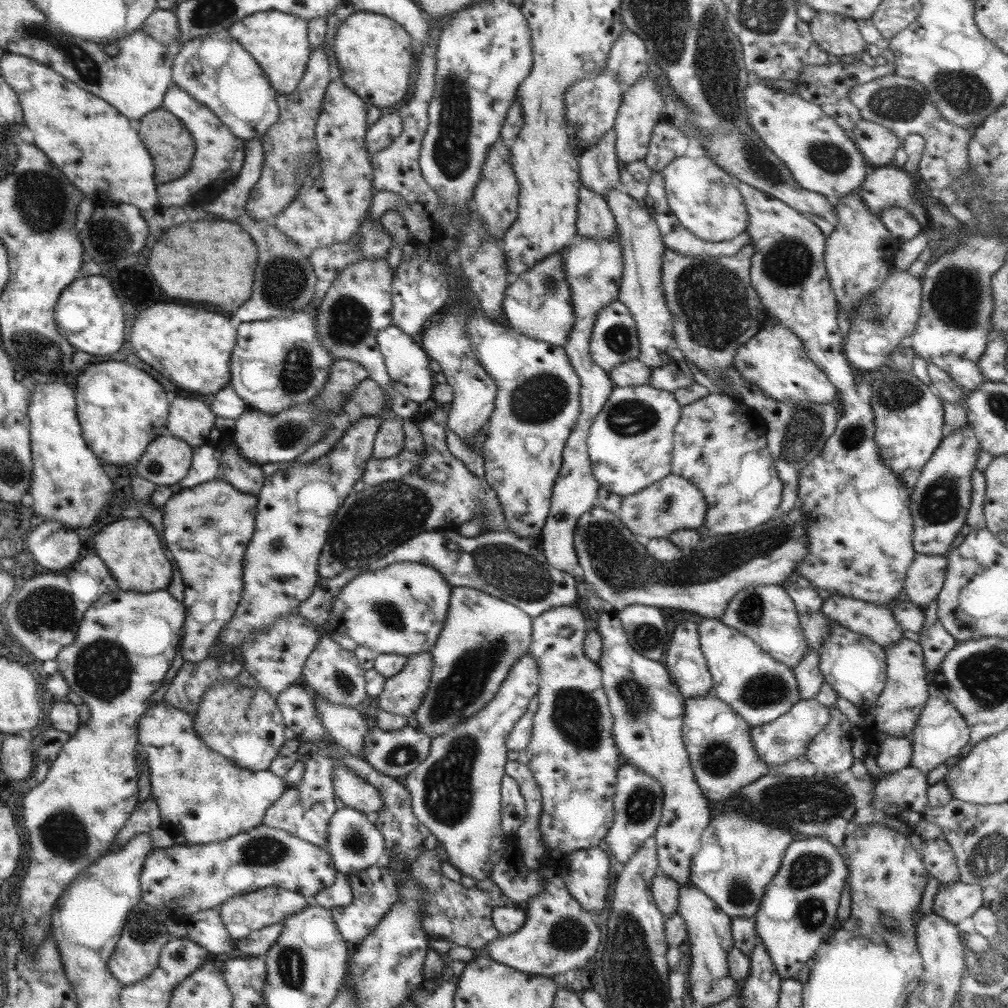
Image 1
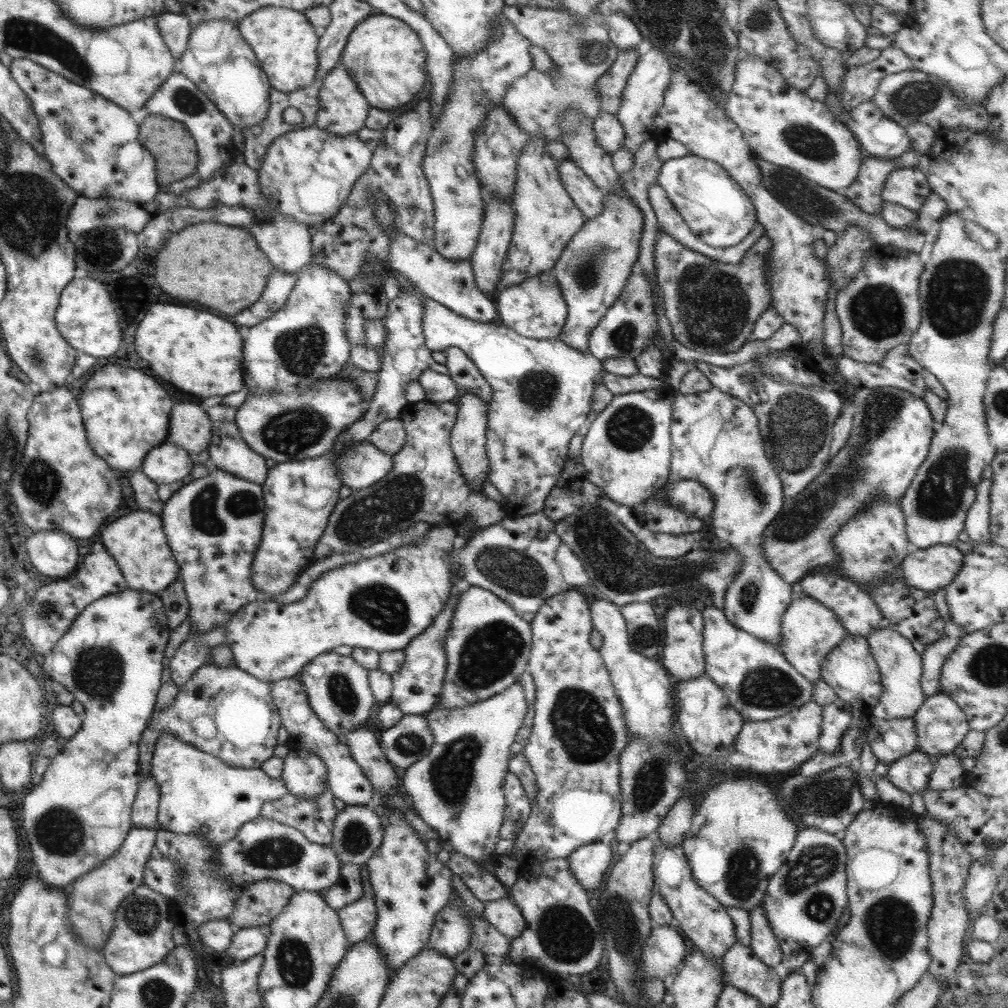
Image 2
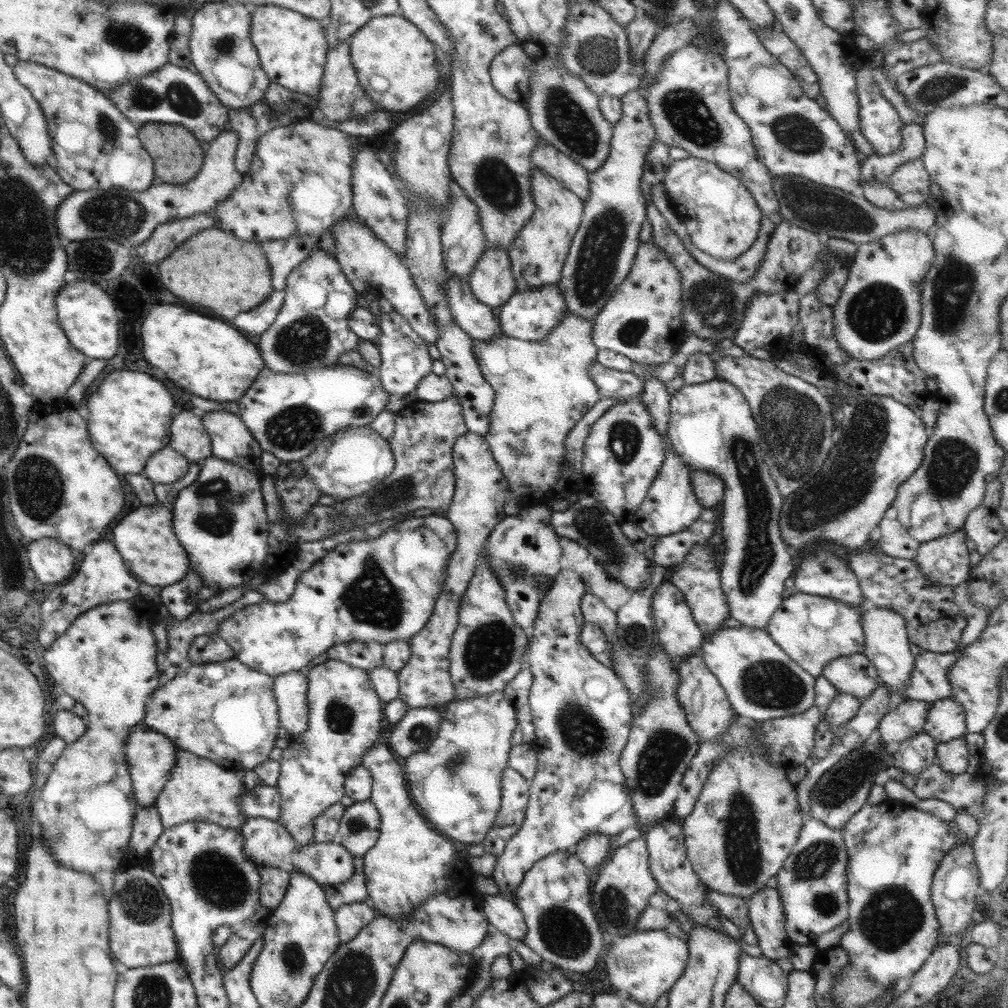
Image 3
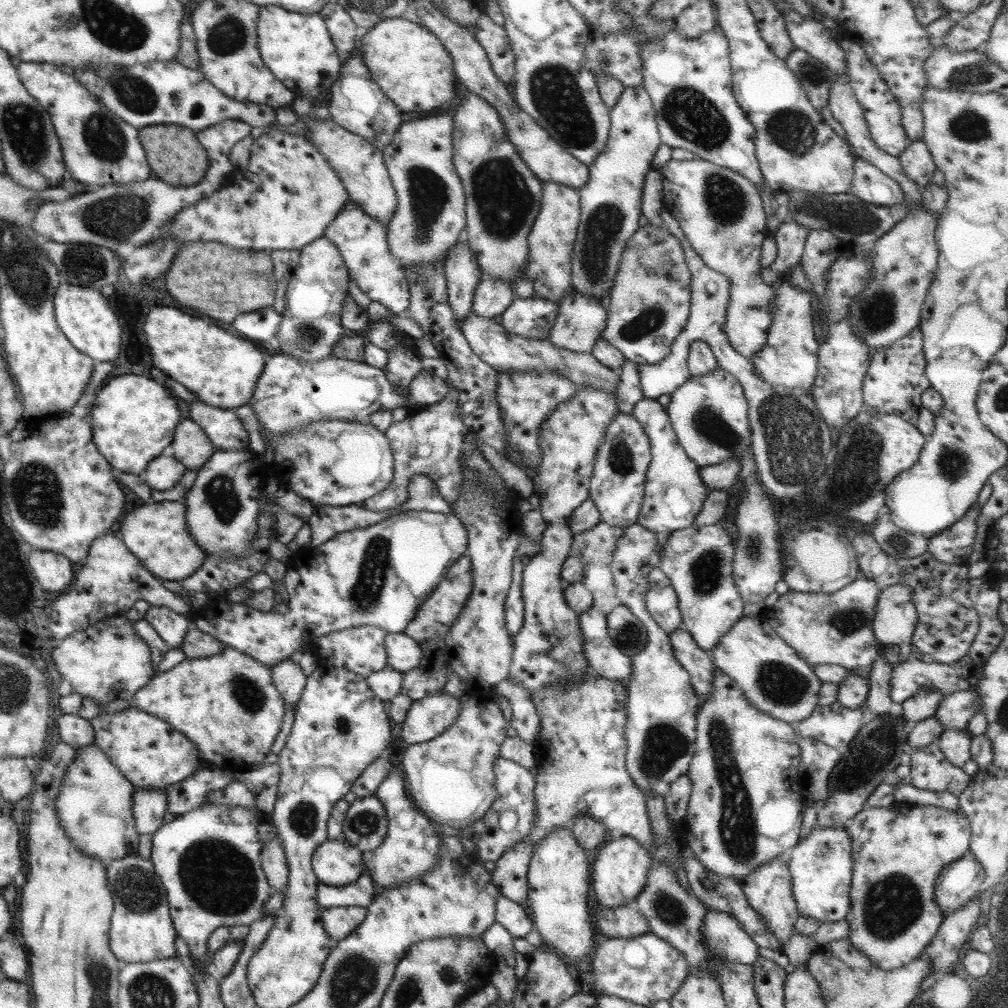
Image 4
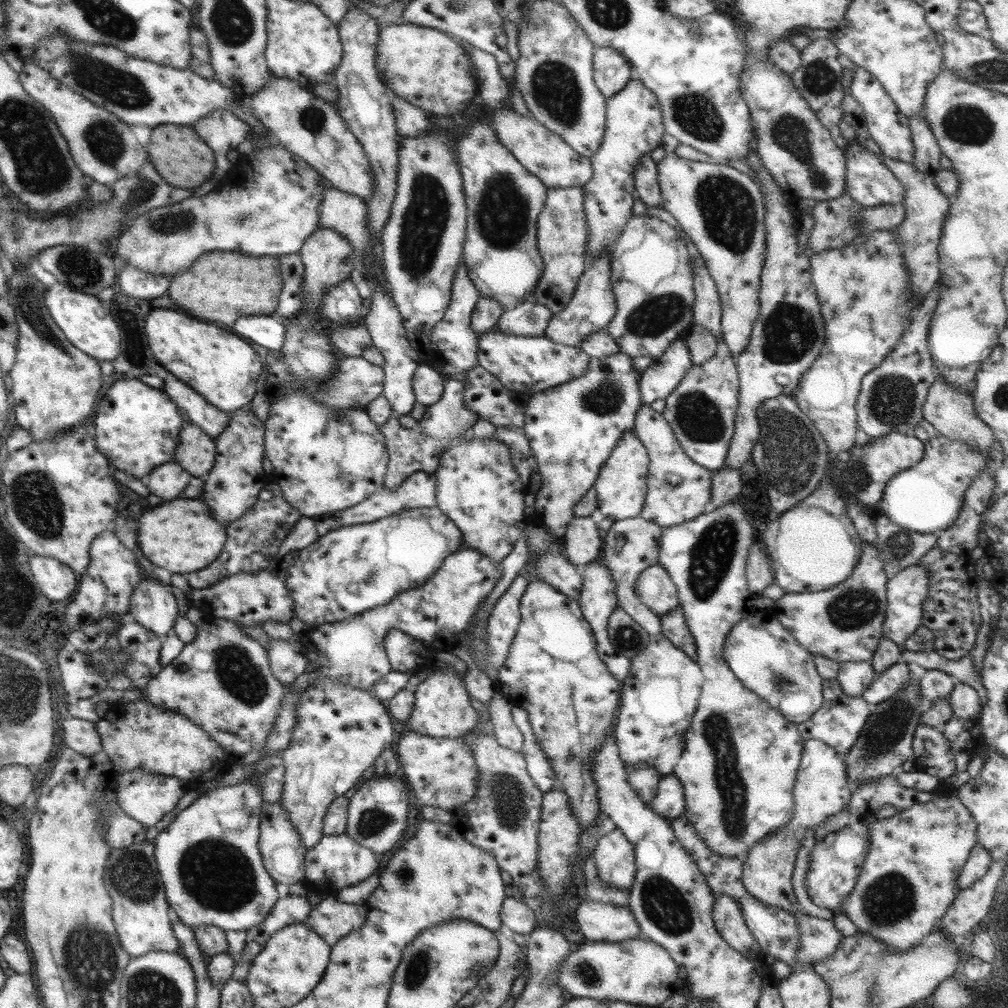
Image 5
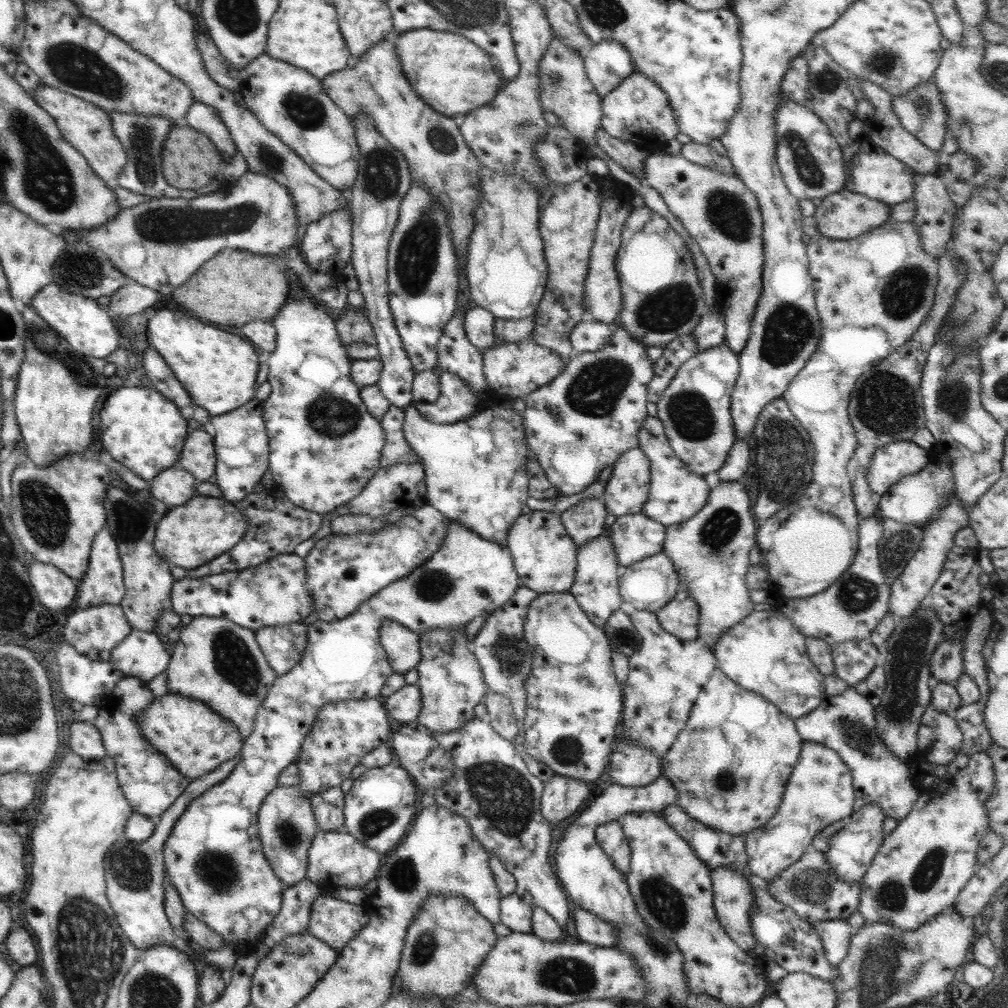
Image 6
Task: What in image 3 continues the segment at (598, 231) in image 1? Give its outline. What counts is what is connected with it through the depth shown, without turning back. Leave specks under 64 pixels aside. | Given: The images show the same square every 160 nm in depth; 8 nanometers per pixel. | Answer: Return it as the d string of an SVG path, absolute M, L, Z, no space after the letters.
M546 140L532 151L532 166L543 170L546 175L555 178L564 188L576 193L583 202L590 196L589 172L574 162L572 158L560 152Z

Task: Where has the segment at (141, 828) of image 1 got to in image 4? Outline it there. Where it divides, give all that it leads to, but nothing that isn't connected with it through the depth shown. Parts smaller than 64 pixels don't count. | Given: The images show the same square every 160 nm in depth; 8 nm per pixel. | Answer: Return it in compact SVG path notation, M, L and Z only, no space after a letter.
M132 706L120 712L106 712L90 720L95 744L133 786L162 788L184 780L212 762L203 758L196 745L167 722Z

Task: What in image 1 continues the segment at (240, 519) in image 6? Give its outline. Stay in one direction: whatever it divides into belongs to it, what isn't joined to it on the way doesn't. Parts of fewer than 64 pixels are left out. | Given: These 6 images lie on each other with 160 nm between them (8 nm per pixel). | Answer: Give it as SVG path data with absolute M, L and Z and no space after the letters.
M142 516L140 518L122 518L102 528L96 534L96 554L115 577L117 588L125 591L147 593L151 590L168 589L172 578L172 564L166 558L162 540L156 529Z

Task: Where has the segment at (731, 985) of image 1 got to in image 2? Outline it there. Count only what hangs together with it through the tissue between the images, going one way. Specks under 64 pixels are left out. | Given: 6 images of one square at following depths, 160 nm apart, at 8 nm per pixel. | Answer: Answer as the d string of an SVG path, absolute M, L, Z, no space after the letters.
M657 844L654 848L652 875L655 882L659 884L660 896L664 898L664 902L672 911L684 936L692 940L694 948L701 950L706 956L715 958L715 962L723 967L724 953L737 942L733 920L727 913L726 907L722 907L716 898L694 880L682 845Z

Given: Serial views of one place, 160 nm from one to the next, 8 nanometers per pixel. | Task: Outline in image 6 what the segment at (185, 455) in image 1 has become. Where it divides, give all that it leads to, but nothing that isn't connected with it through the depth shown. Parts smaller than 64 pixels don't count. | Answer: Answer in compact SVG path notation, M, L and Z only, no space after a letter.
M170 467L161 470L149 483L154 498L161 500L168 507L180 506L191 500L200 484L187 470Z

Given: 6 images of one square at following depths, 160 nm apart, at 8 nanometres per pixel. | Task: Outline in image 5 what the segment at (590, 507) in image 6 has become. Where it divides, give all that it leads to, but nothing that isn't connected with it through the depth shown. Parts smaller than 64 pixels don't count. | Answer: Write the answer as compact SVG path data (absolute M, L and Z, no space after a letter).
M575 516L567 526L563 544L564 556L578 567L595 560L603 550L603 539L591 516Z

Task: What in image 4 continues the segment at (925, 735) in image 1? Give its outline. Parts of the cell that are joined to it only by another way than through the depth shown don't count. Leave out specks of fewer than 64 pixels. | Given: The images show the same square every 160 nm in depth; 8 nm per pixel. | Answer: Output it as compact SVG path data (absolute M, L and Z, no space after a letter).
M974 689L958 690L942 697L935 717L944 729L965 729L969 718L982 711L980 706L980 697Z

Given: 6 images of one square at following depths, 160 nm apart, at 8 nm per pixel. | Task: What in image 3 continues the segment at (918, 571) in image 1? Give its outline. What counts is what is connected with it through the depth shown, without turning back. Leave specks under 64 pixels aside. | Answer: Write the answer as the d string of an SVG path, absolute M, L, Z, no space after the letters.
M961 528L920 543L914 559L927 580L954 587L969 580L971 568L966 537Z

